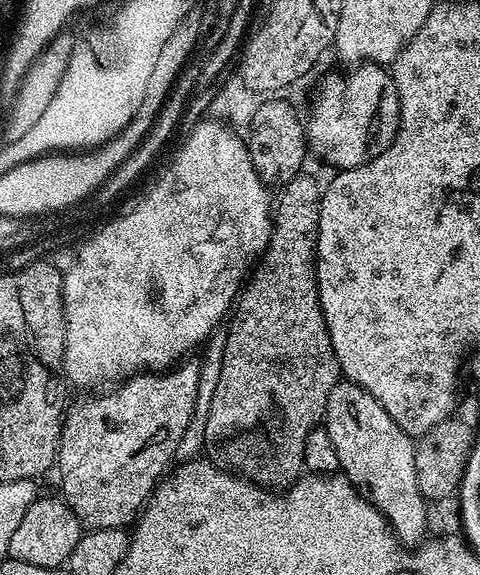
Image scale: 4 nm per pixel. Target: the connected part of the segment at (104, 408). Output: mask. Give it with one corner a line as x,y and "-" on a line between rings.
186,359
161,372
136,373
101,391
106,393
98,397
85,397
70,409
68,406
61,426
55,469
61,472
60,496
86,530
125,529
136,522
150,493
157,488
158,481
166,476
170,468
169,460
178,456
183,431
195,408
199,375
200,364
196,360

